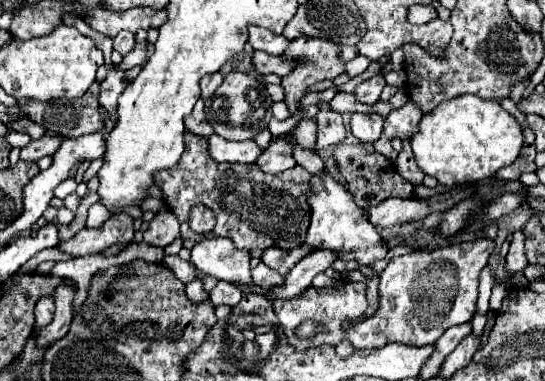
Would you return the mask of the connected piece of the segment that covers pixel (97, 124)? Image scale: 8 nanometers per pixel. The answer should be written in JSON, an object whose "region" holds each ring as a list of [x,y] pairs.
{"region":[[[94,82],[86,96],[78,100],[54,100],[54,102],[36,102],[20,100],[20,108],[38,124],[46,126],[50,132],[60,132],[66,138],[78,138],[92,134],[104,128],[104,116],[98,106],[98,88]]]}

